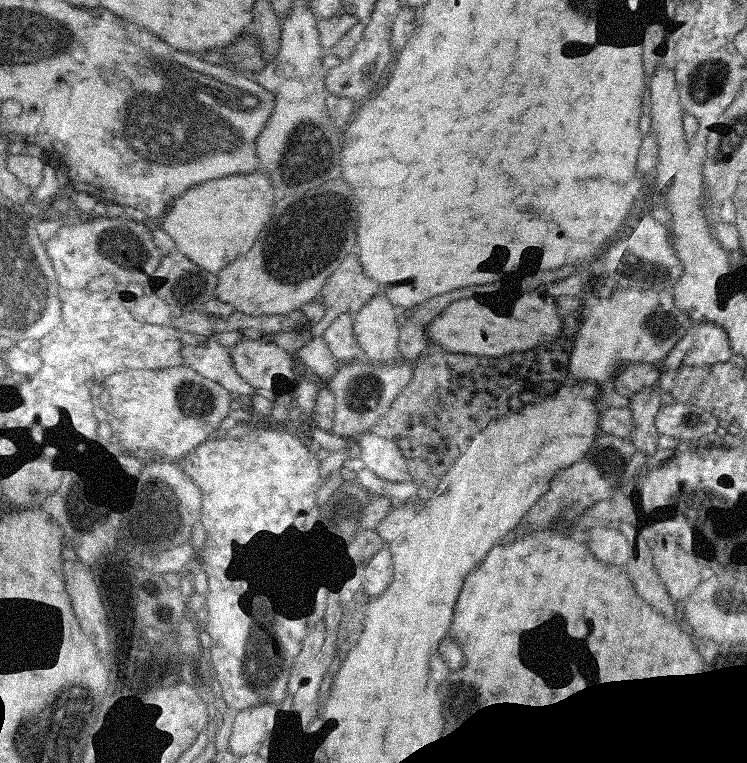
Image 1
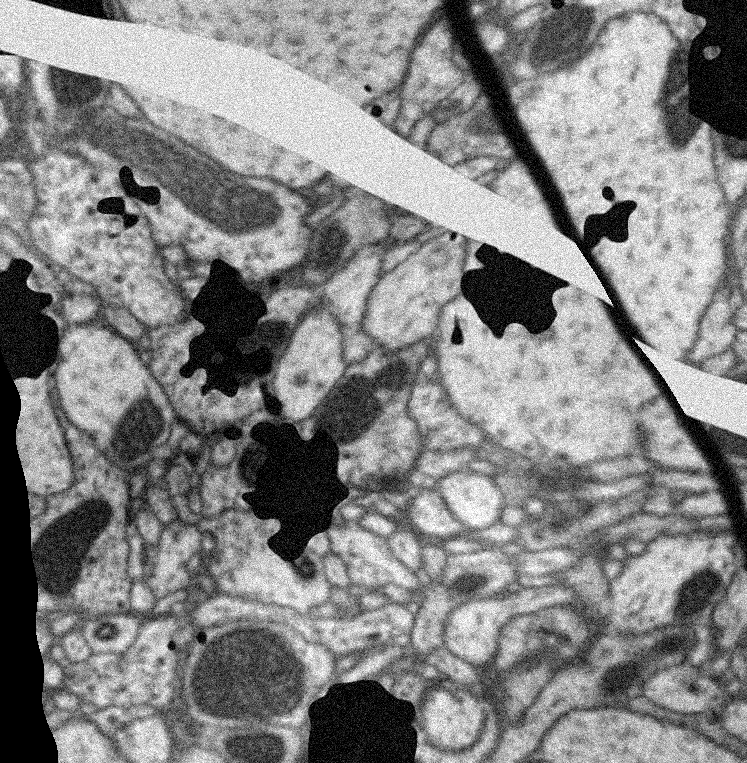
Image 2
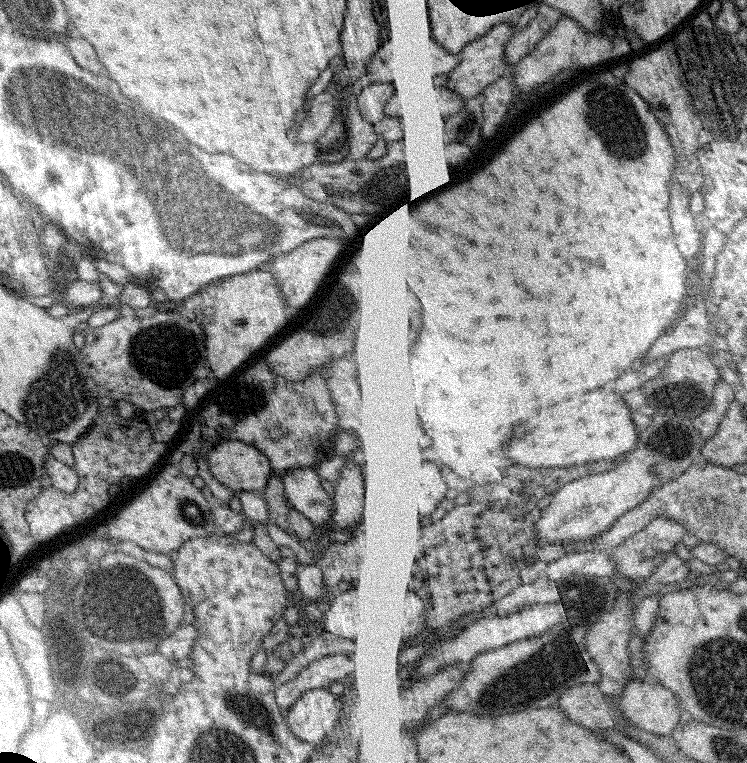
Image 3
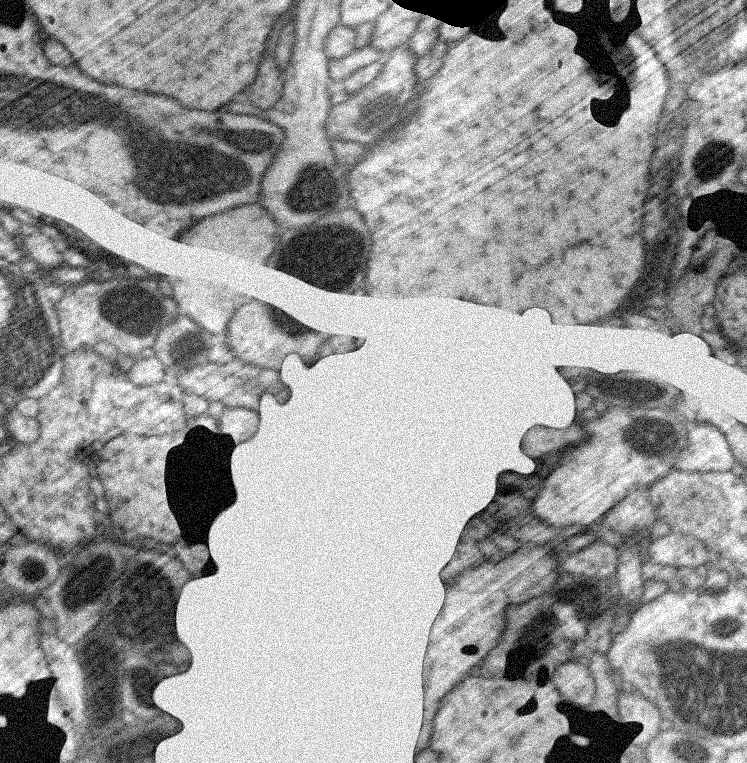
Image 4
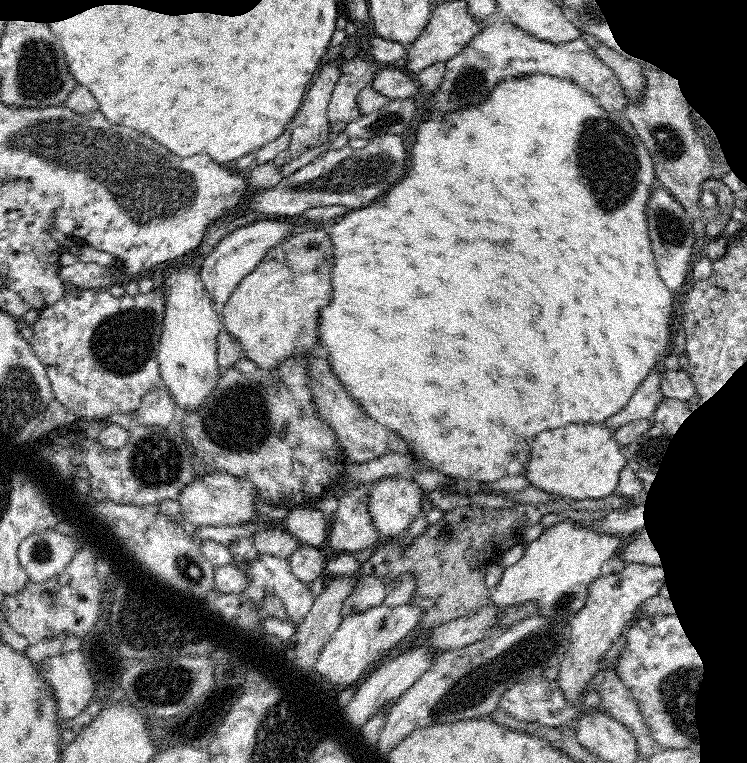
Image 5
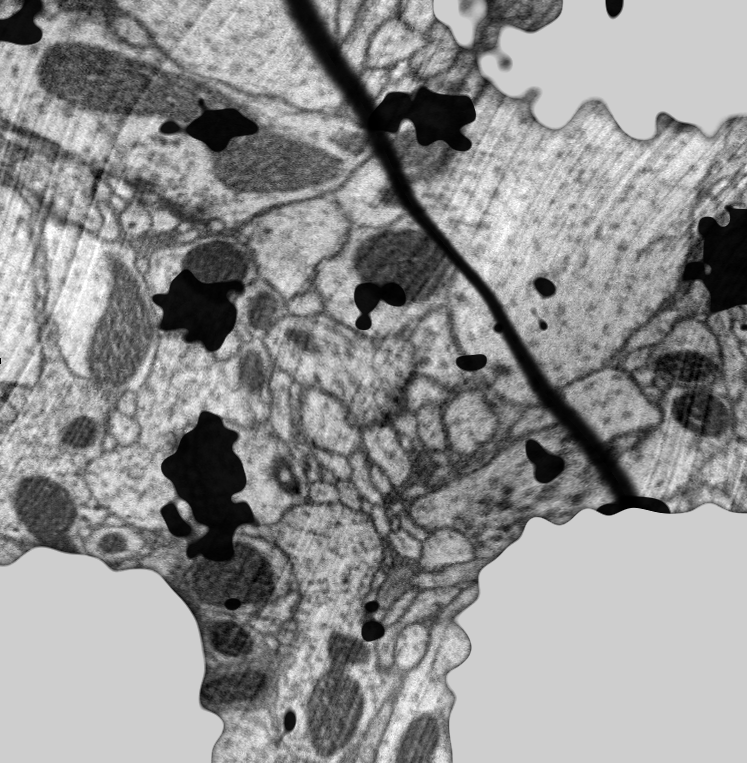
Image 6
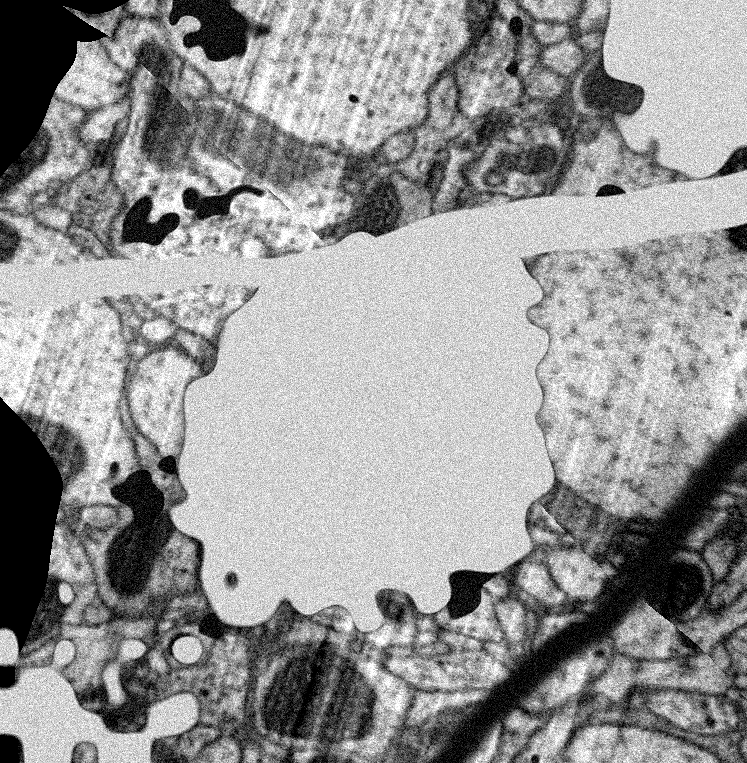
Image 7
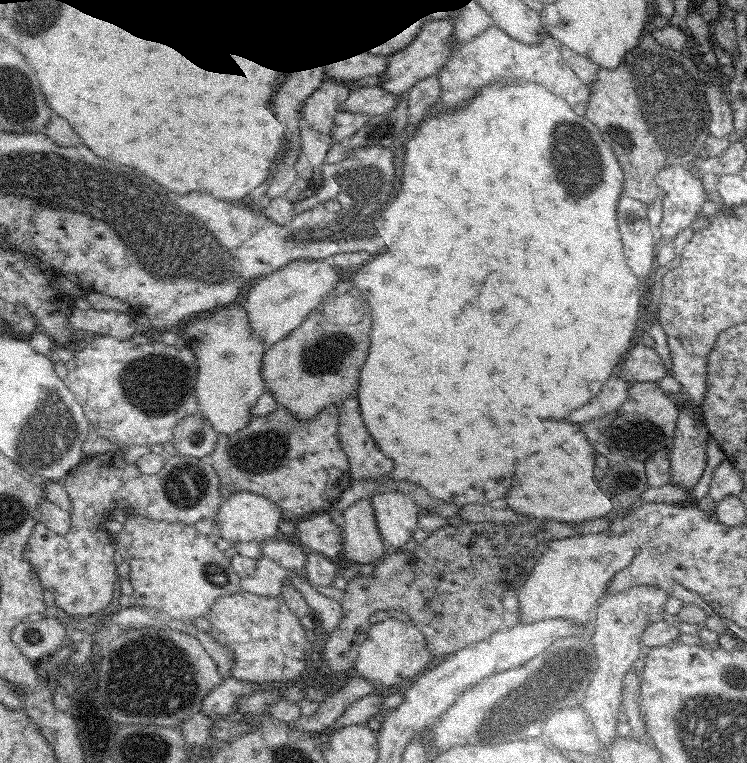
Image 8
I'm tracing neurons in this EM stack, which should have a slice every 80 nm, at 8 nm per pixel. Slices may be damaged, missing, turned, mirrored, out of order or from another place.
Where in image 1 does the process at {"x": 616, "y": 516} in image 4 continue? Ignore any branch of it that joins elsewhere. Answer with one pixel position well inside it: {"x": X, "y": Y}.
{"x": 643, "y": 375}

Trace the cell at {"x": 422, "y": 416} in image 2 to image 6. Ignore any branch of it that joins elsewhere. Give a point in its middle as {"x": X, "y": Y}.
{"x": 437, "y": 356}

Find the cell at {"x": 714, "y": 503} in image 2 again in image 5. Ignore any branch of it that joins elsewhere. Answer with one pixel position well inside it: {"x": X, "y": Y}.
{"x": 638, "y": 518}

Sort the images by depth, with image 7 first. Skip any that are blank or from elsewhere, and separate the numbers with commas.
7, 2, 5, 8, 3, 6, 4, 1

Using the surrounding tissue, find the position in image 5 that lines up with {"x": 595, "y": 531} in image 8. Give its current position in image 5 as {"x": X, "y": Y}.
{"x": 587, "y": 506}

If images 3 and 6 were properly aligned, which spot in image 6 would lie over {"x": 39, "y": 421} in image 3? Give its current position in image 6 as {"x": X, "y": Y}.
{"x": 113, "y": 377}

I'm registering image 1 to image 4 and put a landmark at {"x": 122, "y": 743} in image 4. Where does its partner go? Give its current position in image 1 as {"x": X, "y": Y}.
{"x": 150, "y": 670}

